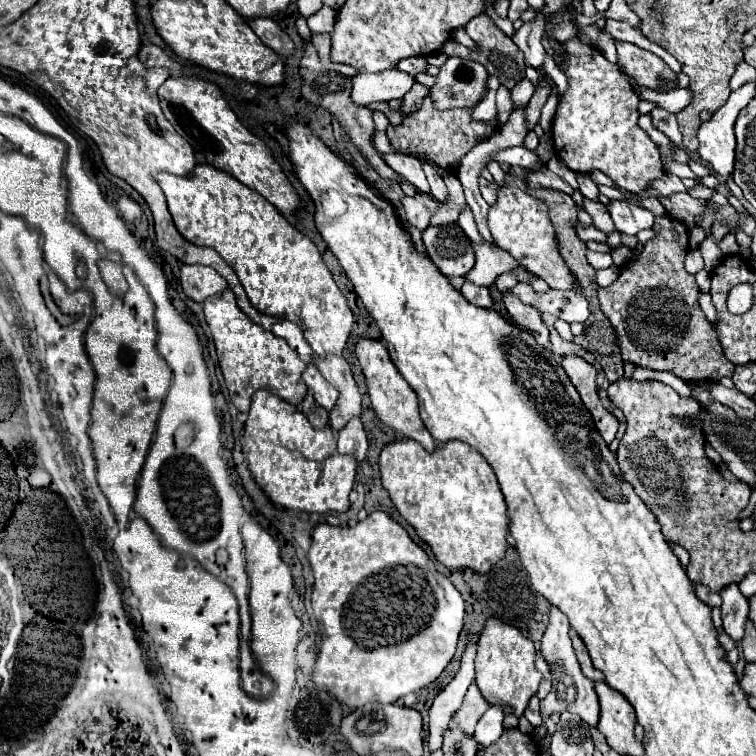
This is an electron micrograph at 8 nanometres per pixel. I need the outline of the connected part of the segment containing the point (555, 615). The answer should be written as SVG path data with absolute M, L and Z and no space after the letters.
M551 606L549 610L549 626L543 634L541 640L541 656L547 660L549 668L551 668L551 676L553 676L553 690L549 692L549 696L545 700L541 700L541 716L543 716L543 728L539 728L539 738L543 740L547 730L545 730L545 718L555 714L555 712L573 712L577 716L581 716L581 720L585 720L589 726L595 726L599 720L599 702L597 702L597 694L593 690L593 682L587 680L579 668L577 656L573 652L571 646L571 638L569 638L569 620L563 612L559 612L557 608Z

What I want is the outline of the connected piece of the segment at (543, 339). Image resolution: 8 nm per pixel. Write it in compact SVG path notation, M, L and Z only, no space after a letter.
M505 296L503 302L505 302L505 308L507 308L509 316L513 318L513 322L519 324L525 330L531 330L535 334L537 342L541 346L547 346L547 342L549 342L549 330L543 324L539 312L535 308L531 308L529 304L523 304L517 296Z

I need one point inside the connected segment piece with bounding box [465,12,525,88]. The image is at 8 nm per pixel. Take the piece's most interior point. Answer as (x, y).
(499, 54)

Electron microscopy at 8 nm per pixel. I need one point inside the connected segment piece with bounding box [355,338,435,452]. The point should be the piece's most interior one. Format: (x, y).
(394, 402)

